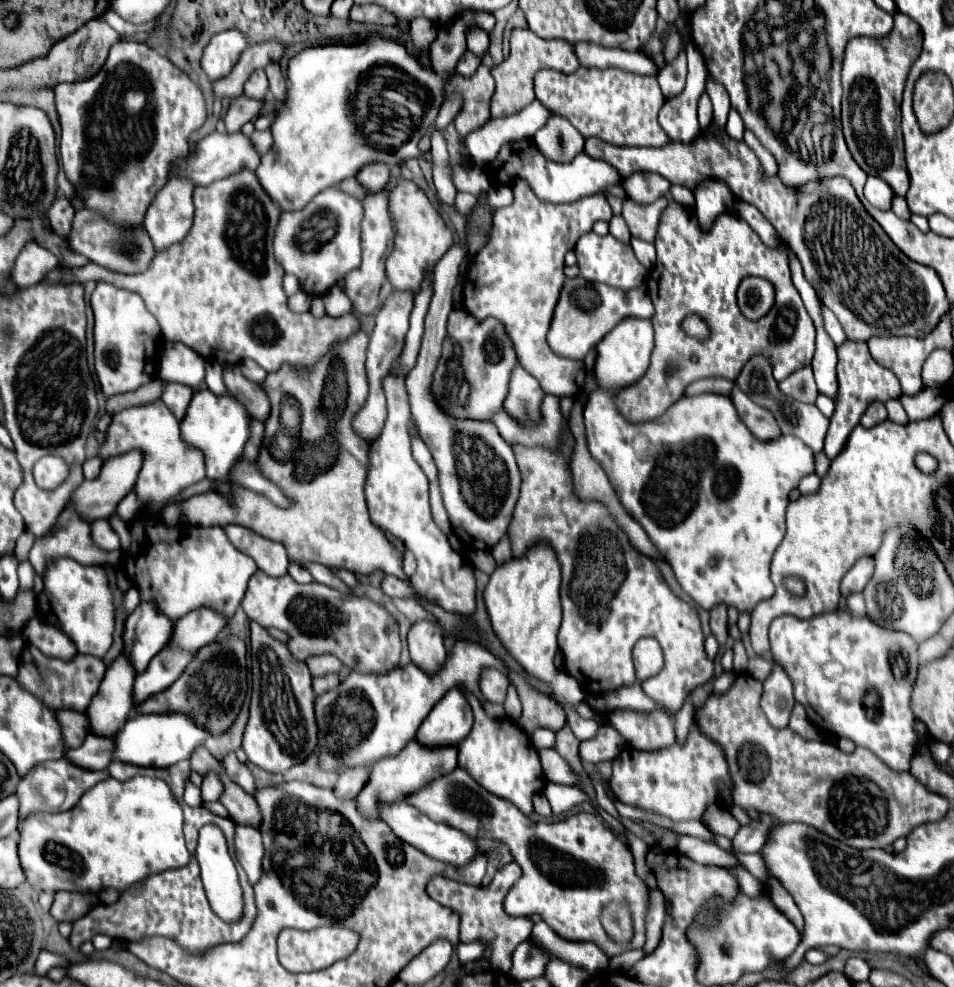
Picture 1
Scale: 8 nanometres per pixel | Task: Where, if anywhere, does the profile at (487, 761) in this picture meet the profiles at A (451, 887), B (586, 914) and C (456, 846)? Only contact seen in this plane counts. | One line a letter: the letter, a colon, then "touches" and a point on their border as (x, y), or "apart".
A: apart
B: touches (490, 791)
C: apart

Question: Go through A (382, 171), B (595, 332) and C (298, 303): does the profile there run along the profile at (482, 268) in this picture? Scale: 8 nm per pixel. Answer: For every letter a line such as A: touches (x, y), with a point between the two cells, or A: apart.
A: apart
B: touches (549, 327)
C: apart

